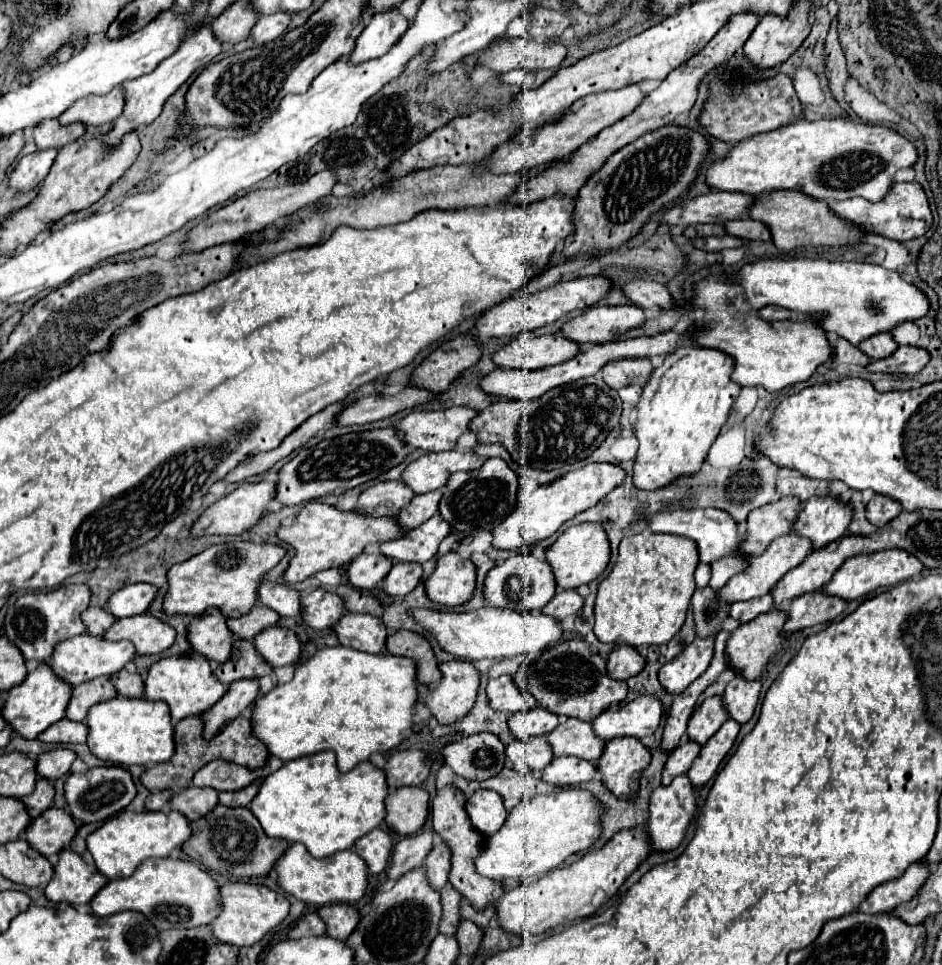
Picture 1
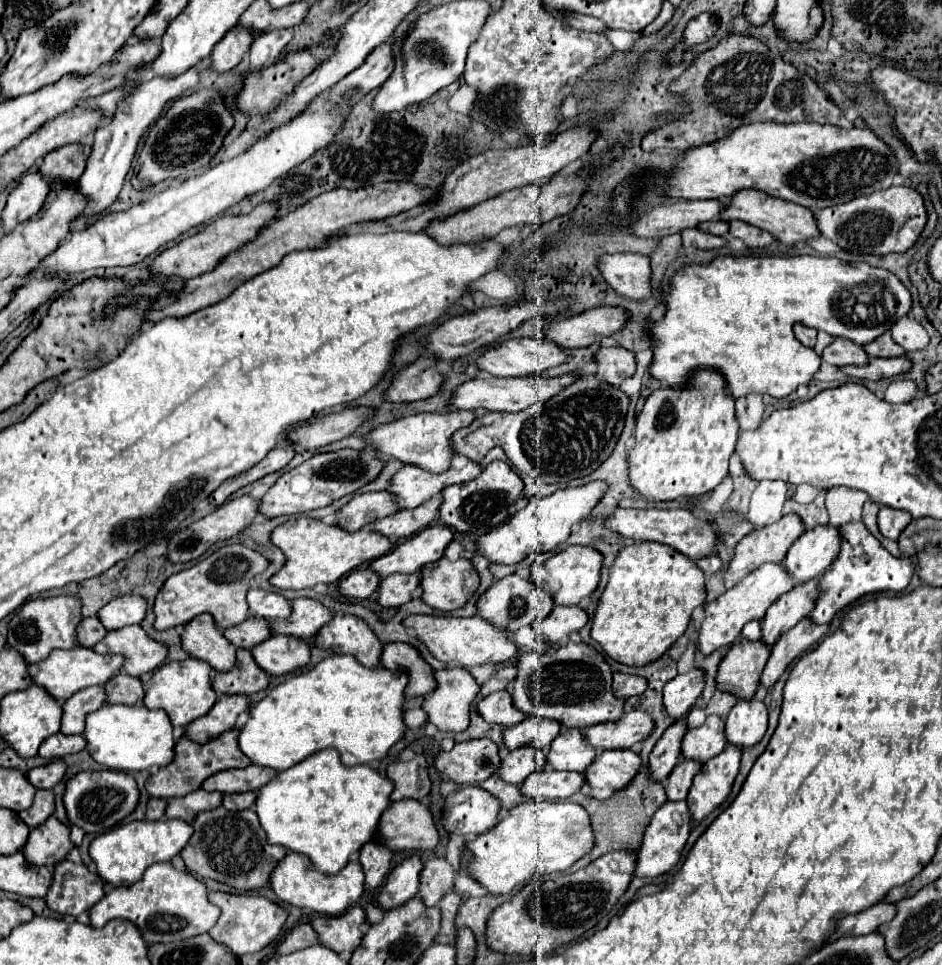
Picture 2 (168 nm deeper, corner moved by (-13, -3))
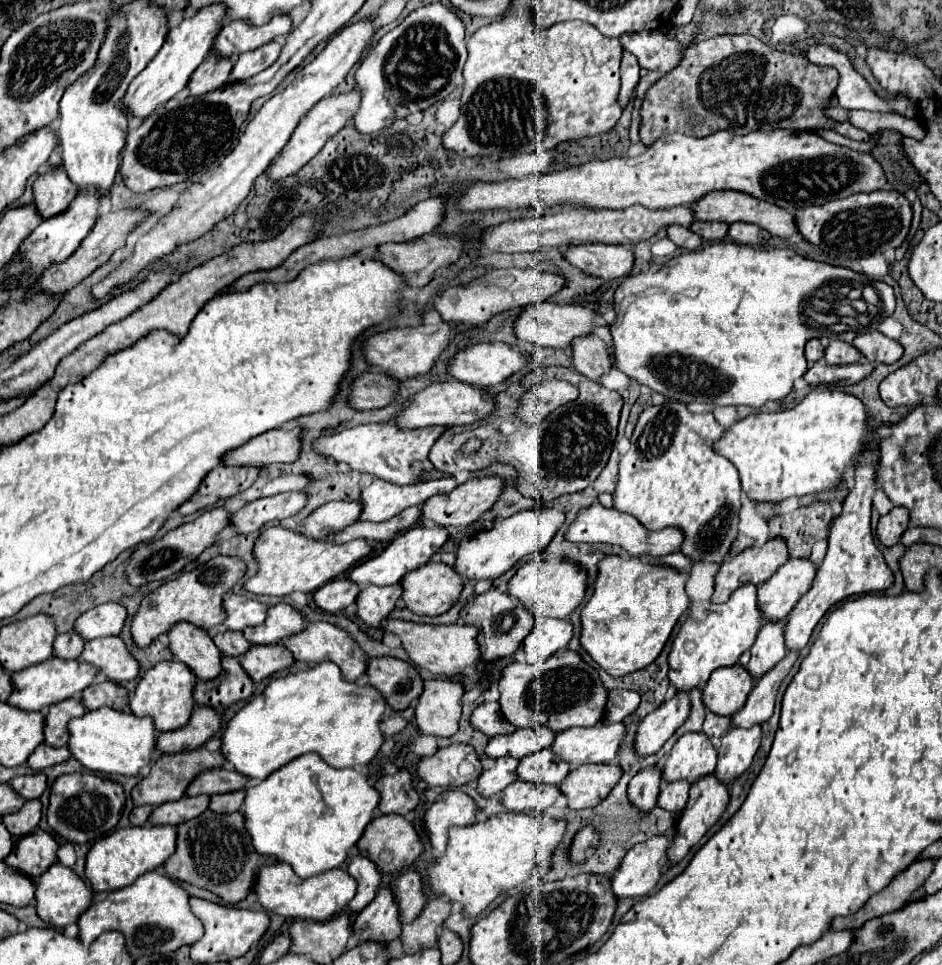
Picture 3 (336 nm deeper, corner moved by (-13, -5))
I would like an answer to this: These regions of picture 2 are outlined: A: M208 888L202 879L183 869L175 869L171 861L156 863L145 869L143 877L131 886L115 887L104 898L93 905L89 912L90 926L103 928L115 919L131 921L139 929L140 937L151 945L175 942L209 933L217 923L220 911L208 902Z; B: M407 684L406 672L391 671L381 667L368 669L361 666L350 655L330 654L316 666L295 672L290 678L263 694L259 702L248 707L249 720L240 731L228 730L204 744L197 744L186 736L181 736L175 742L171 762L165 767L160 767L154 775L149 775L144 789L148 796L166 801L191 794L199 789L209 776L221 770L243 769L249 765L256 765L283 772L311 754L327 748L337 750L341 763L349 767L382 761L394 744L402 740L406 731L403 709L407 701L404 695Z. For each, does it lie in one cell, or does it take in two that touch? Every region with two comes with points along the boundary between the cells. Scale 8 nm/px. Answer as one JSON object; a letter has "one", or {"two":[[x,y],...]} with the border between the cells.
{"A":"one","B":{"two":[[239,731],[237,736],[238,749],[251,764]]}}

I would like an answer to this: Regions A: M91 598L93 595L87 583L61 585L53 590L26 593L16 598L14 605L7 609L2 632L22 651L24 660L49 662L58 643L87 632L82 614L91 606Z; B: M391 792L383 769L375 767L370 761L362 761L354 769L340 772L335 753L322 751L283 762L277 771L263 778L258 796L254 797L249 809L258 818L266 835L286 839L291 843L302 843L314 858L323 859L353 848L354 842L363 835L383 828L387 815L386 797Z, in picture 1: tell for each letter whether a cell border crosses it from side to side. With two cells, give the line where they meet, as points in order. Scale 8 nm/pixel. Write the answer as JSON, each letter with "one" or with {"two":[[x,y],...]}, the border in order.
{"A":"one","B":"one"}

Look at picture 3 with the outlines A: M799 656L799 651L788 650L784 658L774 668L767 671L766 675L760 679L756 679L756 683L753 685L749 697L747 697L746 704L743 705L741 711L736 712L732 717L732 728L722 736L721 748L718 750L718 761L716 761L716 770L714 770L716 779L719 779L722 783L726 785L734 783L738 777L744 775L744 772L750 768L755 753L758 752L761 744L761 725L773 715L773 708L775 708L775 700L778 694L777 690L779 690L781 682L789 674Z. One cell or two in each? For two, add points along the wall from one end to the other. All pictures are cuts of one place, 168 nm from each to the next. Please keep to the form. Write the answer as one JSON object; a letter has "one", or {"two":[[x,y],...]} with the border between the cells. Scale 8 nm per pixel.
{"A":{"two":[[760,725],[746,727],[732,727]]}}

